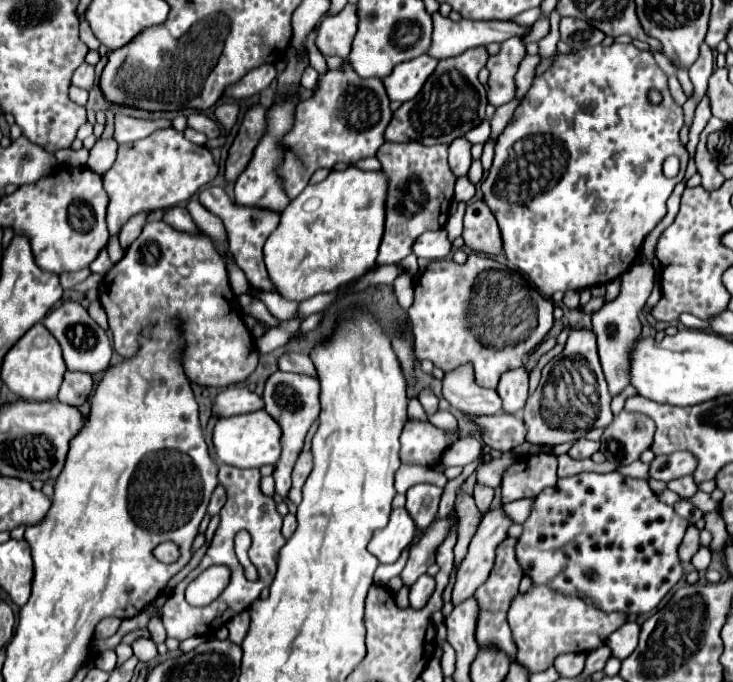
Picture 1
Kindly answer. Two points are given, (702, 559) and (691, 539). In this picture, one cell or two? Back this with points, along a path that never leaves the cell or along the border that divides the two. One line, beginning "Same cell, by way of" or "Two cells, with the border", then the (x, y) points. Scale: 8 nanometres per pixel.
Two cells, with the border (691, 561), (692, 557), (696, 554), (696, 551), (698, 551), (699, 546), (701, 544)

